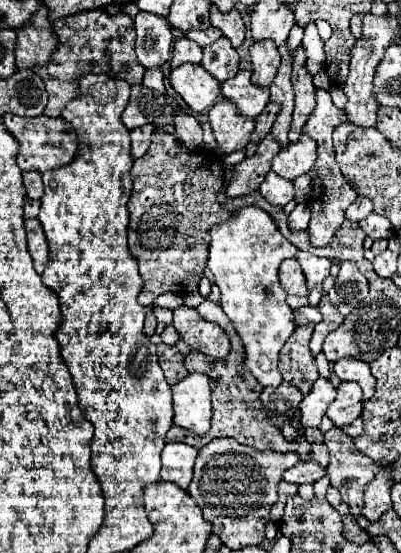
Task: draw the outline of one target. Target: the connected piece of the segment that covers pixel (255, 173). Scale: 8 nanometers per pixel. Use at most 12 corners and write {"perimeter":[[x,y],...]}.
{"perimeter":[[268,134],[254,156],[236,164],[226,194],[230,198],[258,190],[280,152]]}

